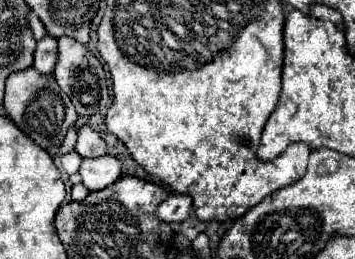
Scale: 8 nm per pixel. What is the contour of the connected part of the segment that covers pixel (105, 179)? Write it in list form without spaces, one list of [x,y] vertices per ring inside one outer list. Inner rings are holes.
[[[114,156],[86,158],[80,166],[82,184],[88,190],[102,190],[120,178],[120,162]]]

